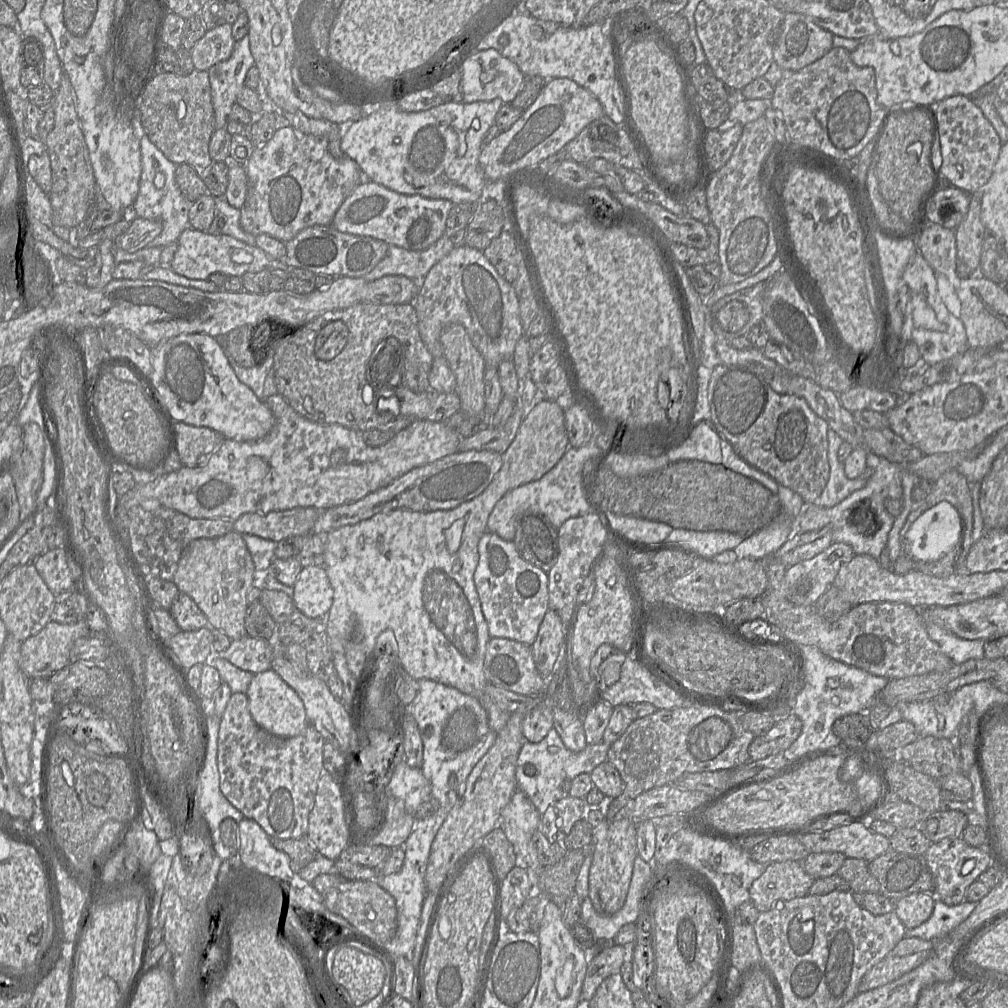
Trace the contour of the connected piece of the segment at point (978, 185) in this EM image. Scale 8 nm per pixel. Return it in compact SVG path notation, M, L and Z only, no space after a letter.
M950 96L934 105L942 155L940 174L953 186L967 193L978 193L991 177L998 160L1002 146L999 135L969 96Z

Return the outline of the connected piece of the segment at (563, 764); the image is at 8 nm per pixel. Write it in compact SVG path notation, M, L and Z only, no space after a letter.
M552 728L542 741L538 743L526 741L522 746L516 766L518 790L524 792L542 815L550 805L570 796L569 792L561 789L561 782L564 779L572 781L581 773L590 774L599 764L608 761L607 755L610 746L602 741L598 744L588 744L580 752L573 752L565 746L557 731Z

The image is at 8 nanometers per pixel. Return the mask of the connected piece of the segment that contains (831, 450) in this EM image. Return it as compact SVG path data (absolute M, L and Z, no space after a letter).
M829 428L828 434L828 463L829 478L818 496L813 502L821 507L833 507L847 498L853 492L862 489L867 481L860 478L849 479L845 475L844 465L838 459L838 449L843 443L843 439Z

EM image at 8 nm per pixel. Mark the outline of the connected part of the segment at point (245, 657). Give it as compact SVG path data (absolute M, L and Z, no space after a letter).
M245 636L232 640L229 647L218 653L220 658L229 661L237 668L257 674L271 669L277 655L285 655L282 645L274 640L258 639Z

